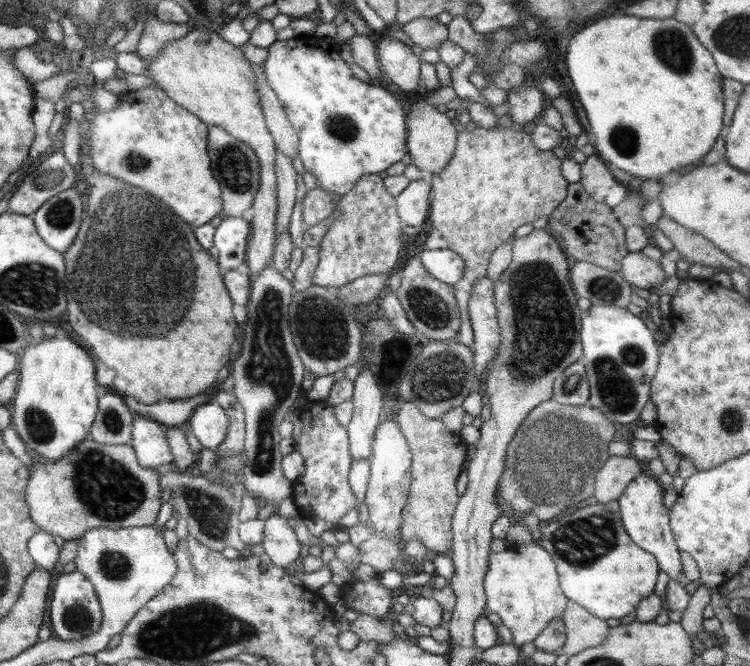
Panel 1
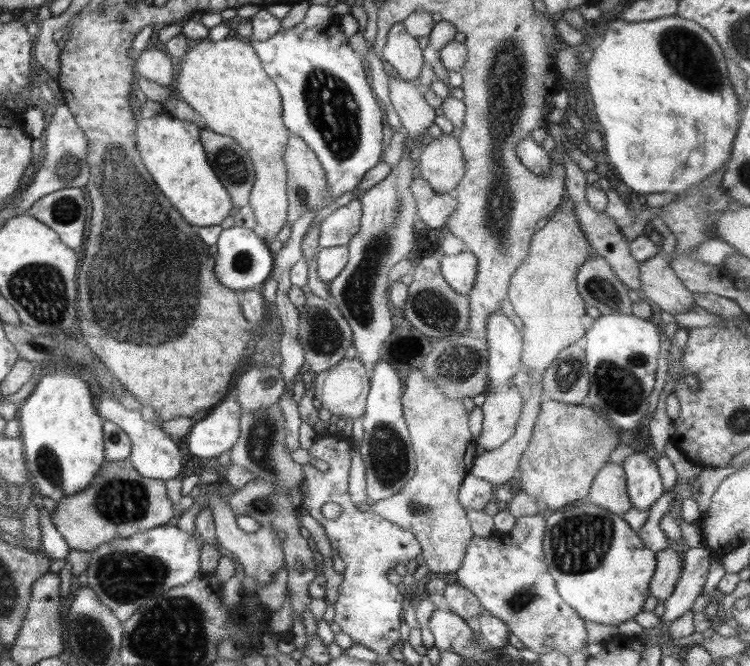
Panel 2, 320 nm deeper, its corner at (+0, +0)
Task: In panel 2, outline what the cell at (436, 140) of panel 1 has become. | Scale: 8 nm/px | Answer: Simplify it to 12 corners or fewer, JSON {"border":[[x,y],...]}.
{"border":[[429,138],[418,159],[421,177],[452,194],[465,175],[459,140]]}

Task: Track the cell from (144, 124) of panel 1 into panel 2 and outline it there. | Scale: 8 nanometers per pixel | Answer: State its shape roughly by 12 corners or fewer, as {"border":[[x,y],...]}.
{"border":[[166,112],[137,121],[156,186],[194,226],[235,206],[199,139]]}

